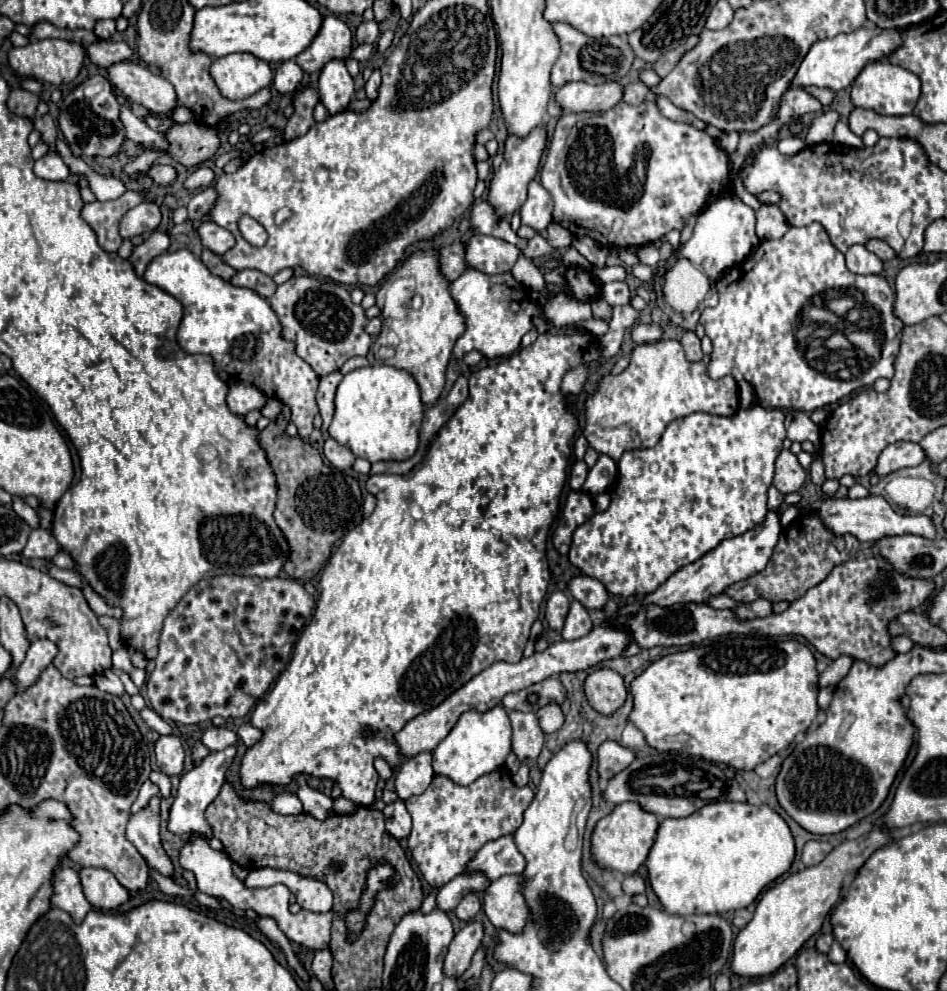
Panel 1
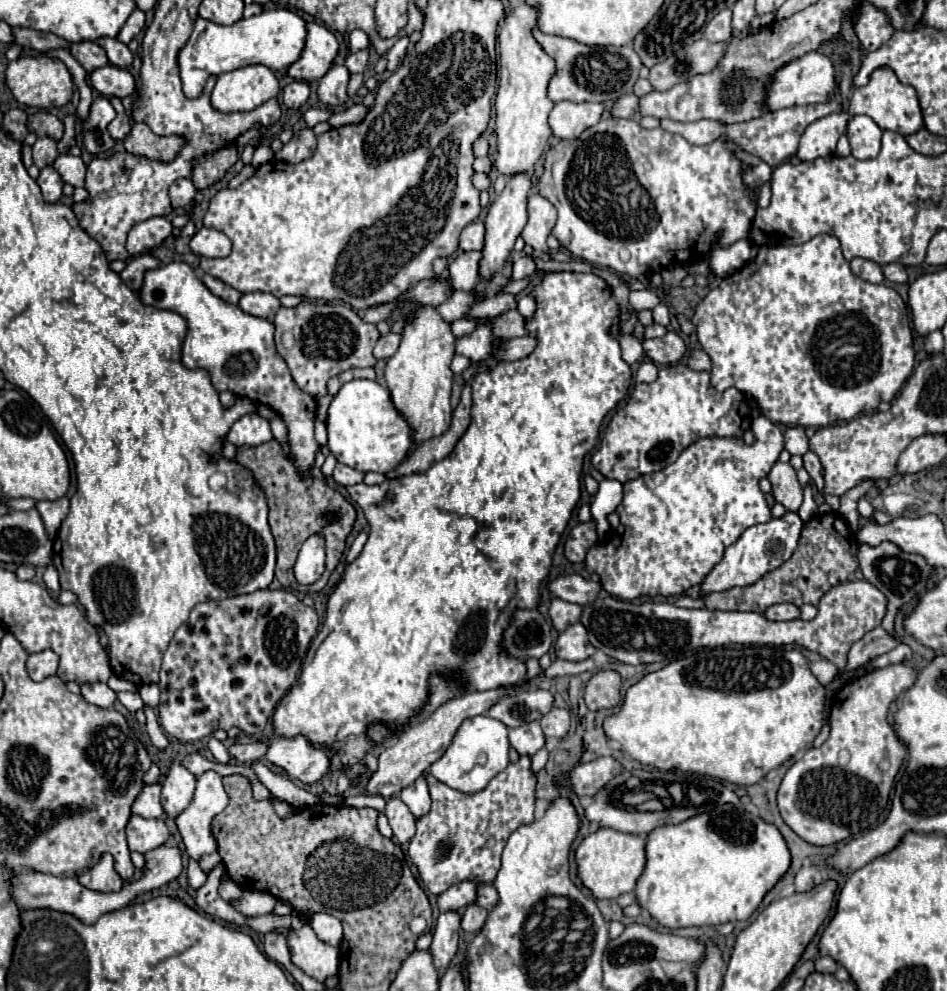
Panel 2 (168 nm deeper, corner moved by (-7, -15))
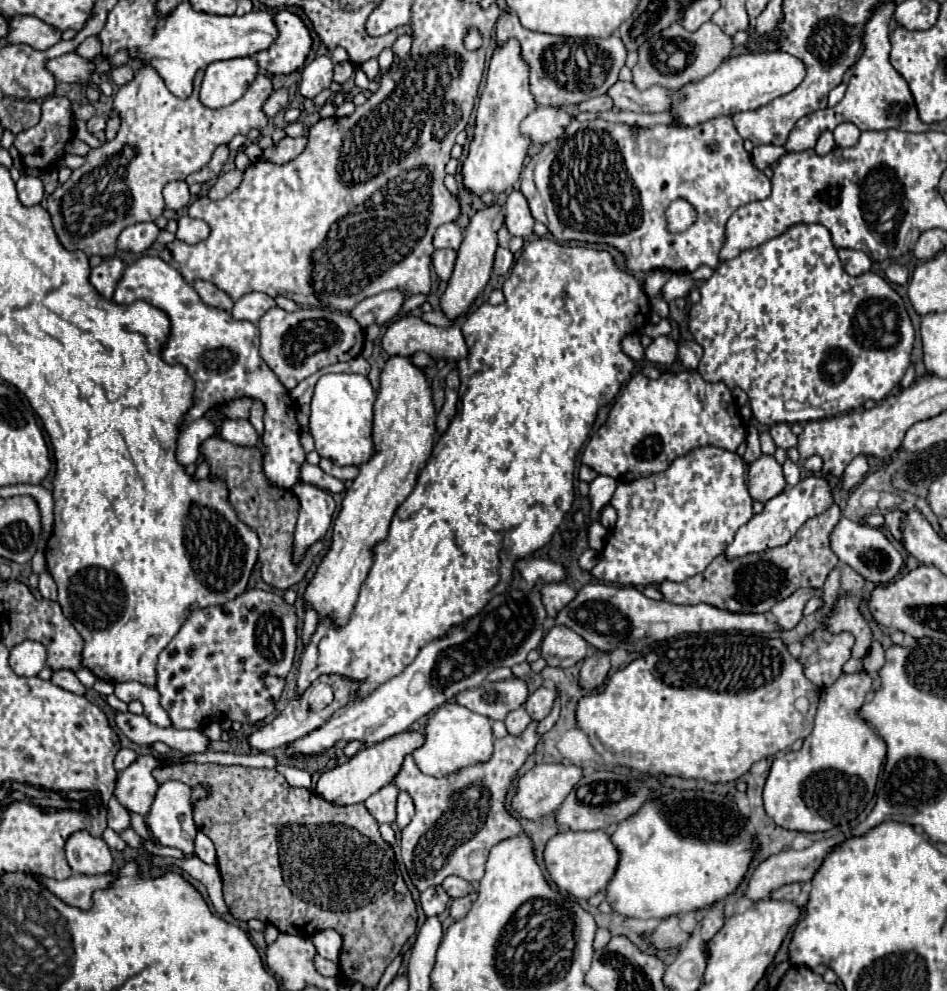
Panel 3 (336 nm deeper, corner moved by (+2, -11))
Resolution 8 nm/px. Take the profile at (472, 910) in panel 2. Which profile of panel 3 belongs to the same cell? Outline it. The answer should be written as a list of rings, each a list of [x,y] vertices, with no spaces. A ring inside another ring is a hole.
[[[469,894],[469,896],[463,896],[463,898],[451,900],[451,906],[449,906],[451,918],[453,920],[463,920],[467,916],[467,912],[471,910],[471,906],[473,906],[475,900],[477,900],[477,894]]]

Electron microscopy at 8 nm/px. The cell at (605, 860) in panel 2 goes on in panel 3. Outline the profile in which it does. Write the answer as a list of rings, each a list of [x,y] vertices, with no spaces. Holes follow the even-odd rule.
[[[603,830],[561,832],[553,836],[545,848],[545,864],[553,882],[559,886],[559,890],[567,890],[575,898],[591,898],[599,890],[605,890],[617,870],[619,856],[621,854],[611,842],[611,836]]]

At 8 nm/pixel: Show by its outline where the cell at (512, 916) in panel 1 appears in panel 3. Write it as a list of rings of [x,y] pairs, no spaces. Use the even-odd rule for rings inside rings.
[[[449,876],[445,882],[443,882],[443,888],[449,892],[451,898],[461,898],[461,896],[467,896],[471,892],[475,892],[475,884],[459,878],[459,876]]]

